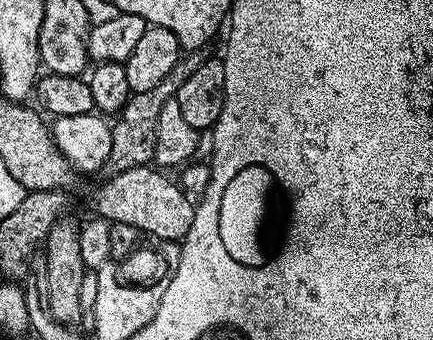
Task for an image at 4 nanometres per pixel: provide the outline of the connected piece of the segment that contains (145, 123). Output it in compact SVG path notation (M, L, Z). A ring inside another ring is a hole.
M185 52L181 56L180 61L174 63L174 68L170 70L170 75L166 75L166 79L162 83L158 83L158 87L154 87L150 91L133 93L128 98L124 108L120 110L118 116L111 122L110 155L103 167L103 172L108 177L118 175L122 171L130 171L130 167L142 167L152 161L159 112L162 111L165 103L175 98L178 87L182 87L182 83L186 83L186 79L190 79L190 75L194 75L194 71L198 71L198 67L202 67L205 59L203 52Z

